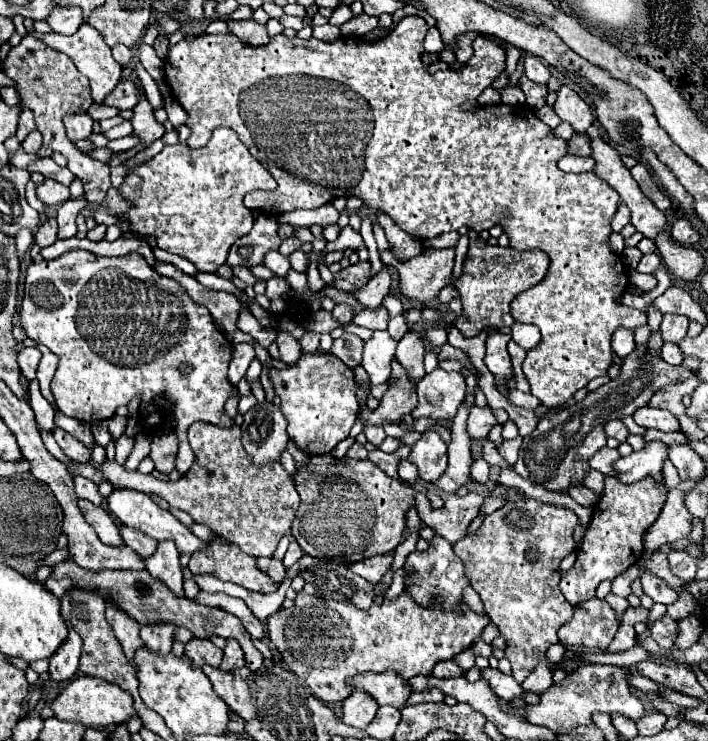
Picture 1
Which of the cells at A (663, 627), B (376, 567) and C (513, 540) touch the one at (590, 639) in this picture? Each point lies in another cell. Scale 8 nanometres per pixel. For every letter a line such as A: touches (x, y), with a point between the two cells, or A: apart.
A: apart
B: apart
C: touches (562, 624)

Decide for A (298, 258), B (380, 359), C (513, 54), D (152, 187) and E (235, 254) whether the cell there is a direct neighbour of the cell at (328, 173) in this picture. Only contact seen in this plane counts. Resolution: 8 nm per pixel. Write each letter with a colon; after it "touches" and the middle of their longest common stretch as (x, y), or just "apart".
A: apart
B: apart
C: touches (505, 61)
D: touches (252, 157)
E: touches (270, 213)

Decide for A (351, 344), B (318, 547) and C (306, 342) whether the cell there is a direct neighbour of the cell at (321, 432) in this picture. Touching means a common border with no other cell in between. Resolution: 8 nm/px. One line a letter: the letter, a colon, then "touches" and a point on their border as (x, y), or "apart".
A: touches (342, 360)
B: touches (319, 454)
C: touches (310, 352)

